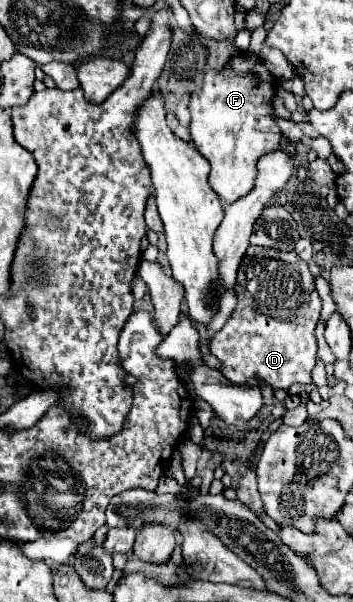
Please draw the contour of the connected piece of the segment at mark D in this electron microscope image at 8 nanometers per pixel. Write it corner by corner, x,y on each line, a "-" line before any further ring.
248,247
246,257
242,259
242,265
238,269
238,281
234,285
236,293
238,293
238,305
234,309
234,313
230,315
230,319
226,321
226,325
212,337
212,355
216,355
222,361
220,371
224,373
224,377
228,377
232,383
246,383
248,379
260,379
264,383
268,383
274,389
290,389
294,383
312,383
312,369
316,365
316,337
314,337
314,329
316,323
320,319
320,297
314,285
314,277
308,271
308,265
296,255
296,253
278,253
276,249
266,249
266,247

